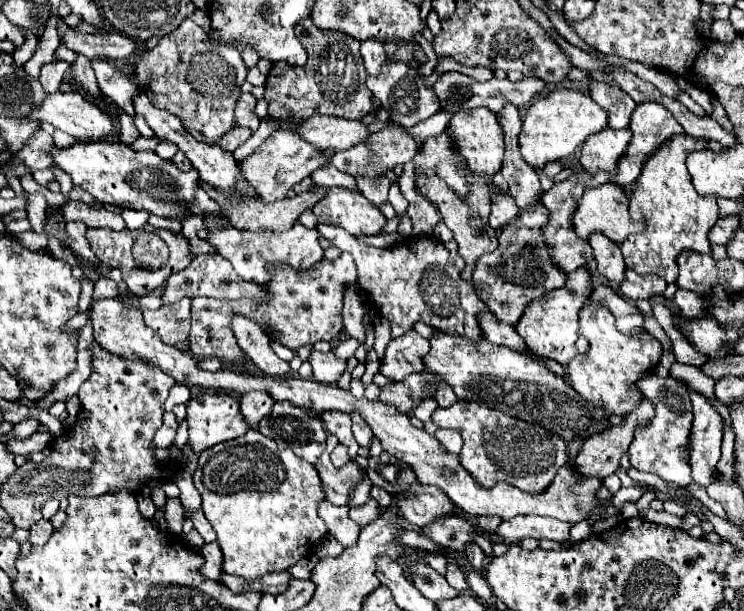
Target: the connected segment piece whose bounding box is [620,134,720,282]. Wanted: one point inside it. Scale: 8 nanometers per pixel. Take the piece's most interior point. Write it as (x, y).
(678, 219)

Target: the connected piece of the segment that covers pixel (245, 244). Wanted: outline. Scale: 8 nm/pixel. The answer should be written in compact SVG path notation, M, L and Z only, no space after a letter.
M294 222L294 226L284 232L272 232L272 230L250 232L250 230L226 228L218 234L210 234L208 242L214 244L218 248L218 252L232 262L232 266L240 278L246 278L248 282L266 284L272 276L272 272L266 268L268 262L274 262L274 260L286 262L286 264L294 266L296 270L304 270L304 268L312 266L314 262L318 262L324 256L324 250L322 250L318 238L320 238L320 234L314 228L306 228L300 222Z

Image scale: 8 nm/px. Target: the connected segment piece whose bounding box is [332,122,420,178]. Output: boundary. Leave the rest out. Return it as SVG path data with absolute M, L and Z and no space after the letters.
M390 122L388 126L384 126L382 130L374 132L368 140L360 142L358 146L350 148L350 150L344 150L344 152L338 152L332 156L332 164L338 166L340 170L348 170L352 176L380 176L384 174L386 170L398 166L398 164L404 164L404 162L410 162L416 154L420 146L420 140L414 138L414 134L410 134L406 128L400 128L398 124Z

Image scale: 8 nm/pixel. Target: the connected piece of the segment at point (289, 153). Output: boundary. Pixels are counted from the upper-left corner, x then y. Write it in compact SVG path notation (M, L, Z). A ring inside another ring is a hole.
M276 130L276 132L270 134L270 138L264 140L262 146L258 146L248 158L244 158L240 162L240 172L244 174L246 182L254 190L252 198L256 198L260 202L276 202L276 200L286 198L286 192L296 182L310 176L332 154L334 154L334 150L318 150L316 146L310 146L308 142L302 142L302 138L298 138L298 134Z

